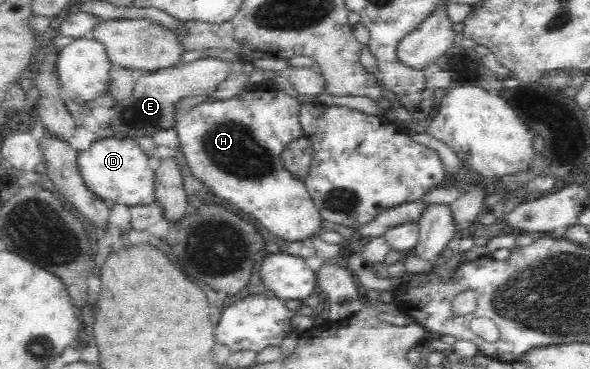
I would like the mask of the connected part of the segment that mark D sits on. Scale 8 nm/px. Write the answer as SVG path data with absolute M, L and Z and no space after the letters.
M105 137L94 141L86 151L78 153L77 162L82 180L94 194L108 205L148 205L154 201L155 173L148 166L147 153L136 141L126 137Z

